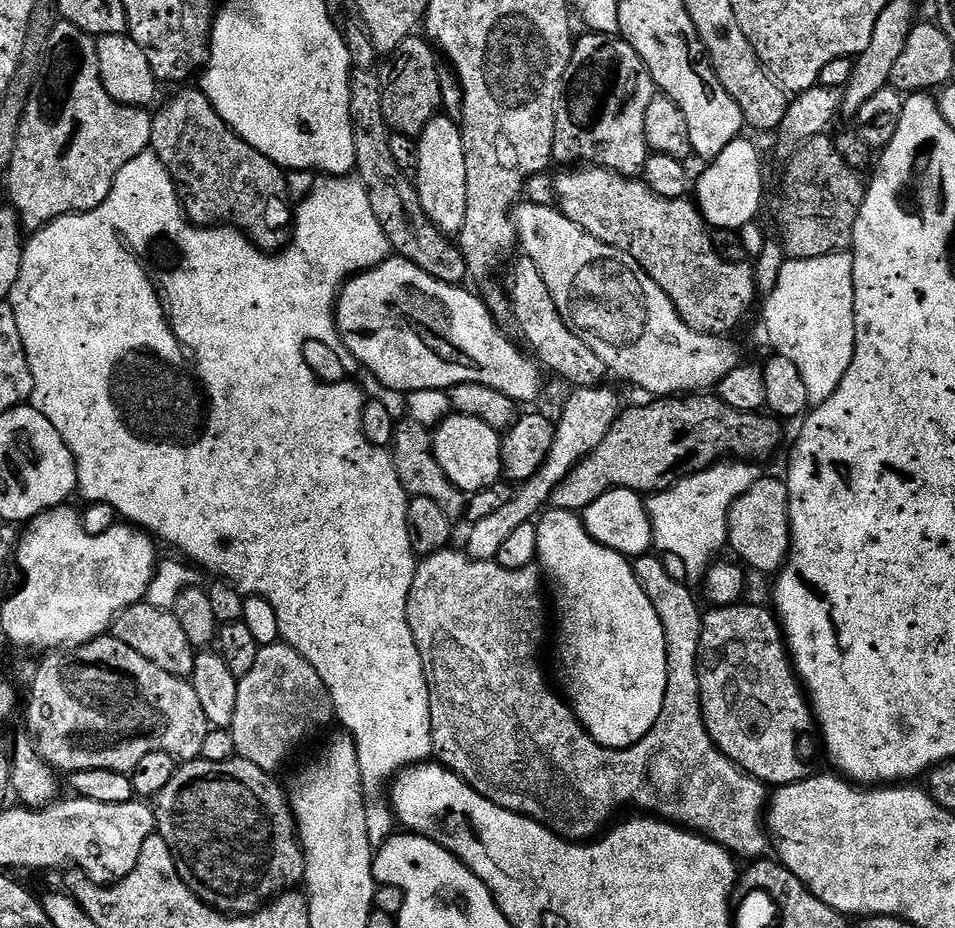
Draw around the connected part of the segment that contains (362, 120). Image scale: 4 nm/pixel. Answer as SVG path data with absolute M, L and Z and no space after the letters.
M353 22L349 28L345 27L343 34L350 54L348 81L355 171L362 186L366 186L366 194L370 197L370 206L378 217L378 223L381 224L382 230L386 230L395 255L414 262L414 266L426 270L426 274L442 282L463 285L469 279L464 255L449 237L438 231L426 218L413 177L398 170L398 162L394 162L394 154L390 151L390 129L382 114L381 53L377 52L374 42L368 37L368 31L359 23Z

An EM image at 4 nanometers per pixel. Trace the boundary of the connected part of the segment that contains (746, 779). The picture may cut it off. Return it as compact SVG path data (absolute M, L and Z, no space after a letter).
M445 550L435 552L423 557L416 565L414 582L410 586L410 598L406 606L406 618L410 622L410 634L414 634L414 642L422 654L422 666L428 683L428 697L430 698L430 722L432 723L432 750L435 759L444 767L448 768L456 776L460 776L482 798L494 802L511 812L521 812L539 824L545 824L559 836L573 842L588 842L599 837L605 831L608 819L619 810L623 804L636 803L637 809L648 814L655 814L661 820L667 820L687 828L700 835L708 837L716 844L728 849L733 856L743 858L745 861L755 862L767 857L770 852L770 837L766 827L766 809L770 799L769 785L764 784L758 778L743 772L742 769L710 738L710 734L704 725L704 715L700 705L700 687L698 686L698 646L700 645L700 621L702 619L702 608L696 605L692 592L687 588L689 585L683 579L675 580L673 569L664 565L663 559L656 554L645 554L635 557L634 567L636 577L646 590L646 598L654 606L654 610L660 614L660 621L664 623L664 637L668 643L668 685L666 686L666 698L662 706L662 714L658 714L658 722L630 748L604 748L593 738L580 724L580 719L573 712L571 704L564 699L563 695L555 687L548 685L544 677L544 668L540 665L540 651L544 648L544 596L540 593L540 580L542 584L542 572L535 563L528 564L524 568L503 568L501 564L490 560L474 560L467 551L452 552Z

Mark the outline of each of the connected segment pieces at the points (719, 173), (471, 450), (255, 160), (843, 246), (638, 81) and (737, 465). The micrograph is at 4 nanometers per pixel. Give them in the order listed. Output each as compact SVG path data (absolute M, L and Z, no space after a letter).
M737 138L715 156L708 168L694 184L694 203L704 215L704 221L713 229L744 227L760 212L760 203L764 200L764 164L760 161L760 152L745 138Z
M449 414L432 432L432 453L438 458L438 466L442 466L442 474L446 474L458 490L466 494L481 492L501 483L504 476L501 439L501 433L486 426L486 422L478 422L478 418Z
M184 86L179 89L177 96L172 96L160 109L155 109L152 117L152 143L151 151L156 153L156 157L162 162L162 166L166 166L166 170L170 174L170 178L176 187L176 195L180 197L180 205L184 208L184 215L191 223L197 226L227 226L229 228L237 228L239 232L243 232L253 244L262 252L275 254L287 245L290 239L289 228L294 220L294 204L288 201L288 180L285 169L275 164L266 154L262 154L258 150L254 150L254 146L250 146L250 142L246 142L240 137L232 127L227 124L218 114L218 110L214 110L214 106L210 102L210 98L206 98L206 94L199 87L188 88L192 86Z
M823 134L807 141L795 156L787 161L786 168L796 181L792 188L784 192L784 201L780 204L780 234L778 240L784 245L787 259L805 260L829 256L835 252L848 252L852 247L854 222L860 213L864 201L866 180L857 169L846 166L842 162L842 154L838 154L836 141L831 135Z
M584 34L584 37L577 39L575 41L574 47L572 49L572 57L570 58L570 66L566 70L566 74L564 75L564 83L566 85L561 97L560 97L560 105L558 106L558 110L556 111L556 146L554 149L555 155L557 157L560 156L564 160L580 160L576 162L583 162L585 165L588 166L595 166L597 168L608 168L611 172L618 172L622 176L631 176L633 178L639 177L641 173L644 171L644 167L646 166L646 158L650 155L650 149L648 143L646 142L646 109L649 108L650 102L652 101L655 96L658 95L658 89L656 87L656 83L654 82L654 78L650 74L650 70L646 70L646 66L642 62L642 58L637 54L634 50L634 46L630 46L627 40L621 38L619 35L614 36L601 36L599 34Z
M725 458L720 463L712 464L698 474L688 476L685 480L679 480L673 488L667 488L655 493L647 501L655 551L660 554L665 552L678 554L678 558L682 558L683 575L689 581L703 581L704 577L708 575L708 569L712 567L714 561L719 557L716 555L722 550L725 551L728 542L728 515L736 499L742 494L746 494L746 490L753 488L756 481L761 479L762 472L759 472L756 468L759 467L747 460Z

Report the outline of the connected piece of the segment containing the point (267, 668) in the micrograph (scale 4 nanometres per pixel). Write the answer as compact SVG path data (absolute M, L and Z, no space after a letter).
M283 642L265 644L260 649L250 674L239 677L238 707L231 726L236 756L254 762L273 774L292 756L303 740L334 720L334 705L326 690L326 682L318 678L318 670L306 662L298 650Z

